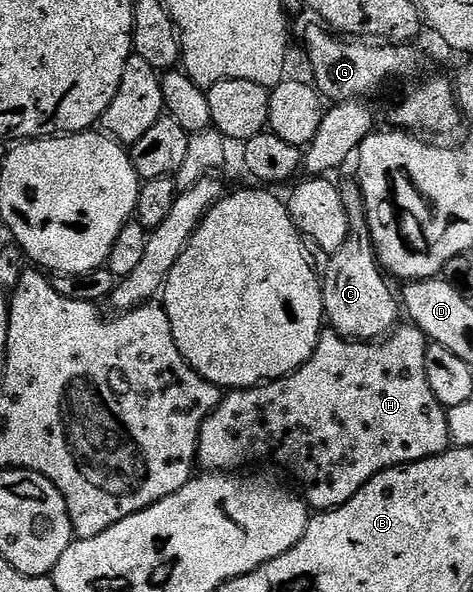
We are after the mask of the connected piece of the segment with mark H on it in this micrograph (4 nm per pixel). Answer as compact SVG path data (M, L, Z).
M412 323L398 324L392 332L376 341L354 341L336 331L322 332L311 359L307 359L307 363L303 363L303 367L299 367L291 375L280 377L277 381L266 381L265 384L255 385L251 389L235 389L222 396L220 403L210 411L209 418L201 424L197 465L205 471L241 471L248 461L261 461L264 457L270 457L275 464L286 465L293 472L294 479L301 484L300 492L310 510L324 511L337 509L350 501L371 478L379 475L384 469L394 469L397 465L411 465L414 461L422 461L445 452L451 445L449 415L445 406L437 402L435 395L431 395L431 383L427 383L426 344L426 336Z

